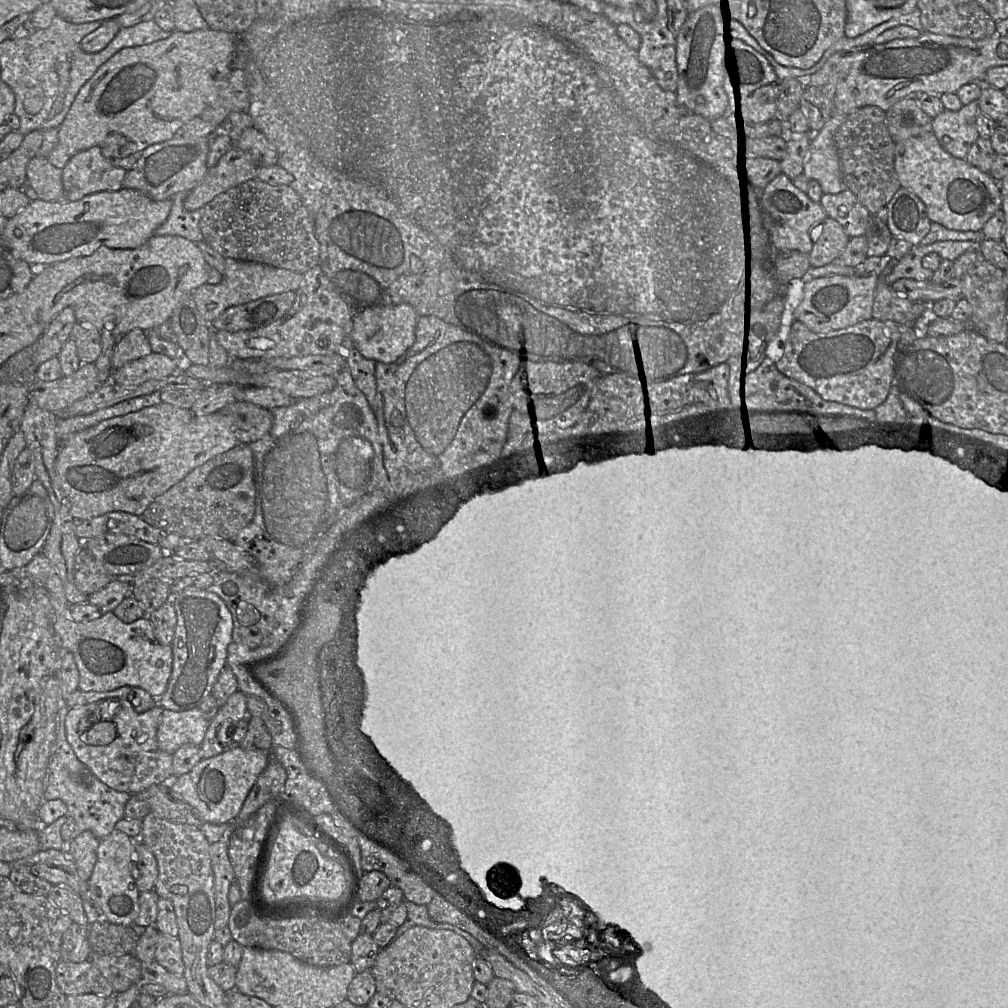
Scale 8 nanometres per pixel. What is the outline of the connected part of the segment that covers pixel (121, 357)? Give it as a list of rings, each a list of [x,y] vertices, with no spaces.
[[[139,328],[133,329],[119,337],[111,359],[112,371],[151,353],[152,348],[147,338],[147,332]]]

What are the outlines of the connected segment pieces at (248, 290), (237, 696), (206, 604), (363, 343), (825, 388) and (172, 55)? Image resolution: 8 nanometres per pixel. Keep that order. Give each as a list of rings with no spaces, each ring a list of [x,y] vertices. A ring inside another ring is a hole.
[[[226,258],[223,280],[219,284],[205,283],[199,286],[193,291],[192,297],[200,314],[211,324],[229,307],[245,304],[273,294],[296,291],[302,279],[303,274],[292,270]]]
[[[237,690],[219,707],[217,714],[210,721],[201,744],[202,758],[214,757],[231,747],[232,729],[245,717],[248,717],[247,699],[244,693]]]
[[[187,587],[171,595],[171,603],[176,612],[176,628],[173,649],[172,673],[167,690],[160,698],[155,698],[163,709],[185,711],[199,707],[203,700],[212,693],[220,672],[227,666],[227,649],[232,639],[232,615],[225,602],[207,589]]]
[[[410,304],[368,306],[358,309],[354,312],[348,339],[363,357],[376,362],[392,363],[414,343],[419,315]]]
[[[872,317],[843,329],[818,333],[795,321],[789,329],[784,355],[776,366],[784,375],[808,385],[826,400],[874,409],[886,400],[892,386],[894,360],[904,326]]]
[[[211,28],[191,32],[175,29],[165,39],[122,48],[103,63],[80,88],[58,127],[58,143],[47,160],[62,170],[71,157],[94,146],[116,145],[120,157],[127,157],[140,154],[150,145],[170,140],[184,124],[199,117],[225,85],[232,70],[231,61],[239,36]]]

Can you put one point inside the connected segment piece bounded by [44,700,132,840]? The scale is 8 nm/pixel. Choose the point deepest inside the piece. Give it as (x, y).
(94, 806)

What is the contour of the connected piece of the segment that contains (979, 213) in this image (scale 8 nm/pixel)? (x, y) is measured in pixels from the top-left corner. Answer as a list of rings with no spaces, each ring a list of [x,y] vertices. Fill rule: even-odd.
[[[924,133],[895,144],[894,169],[901,188],[917,195],[926,207],[931,222],[938,223],[950,230],[981,231],[985,223],[1001,209],[999,182],[990,173],[984,173],[969,164],[965,159],[953,157],[940,145],[934,133]]]

